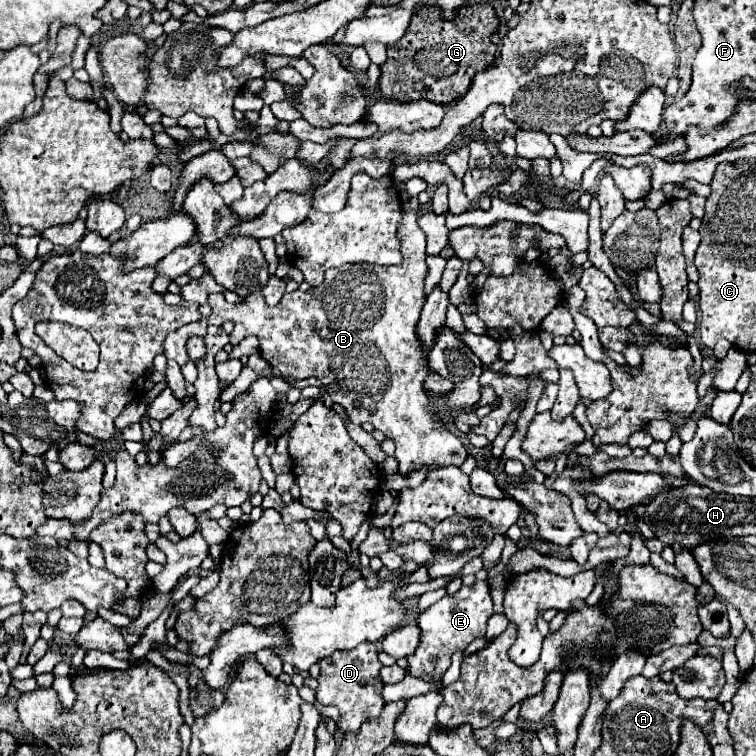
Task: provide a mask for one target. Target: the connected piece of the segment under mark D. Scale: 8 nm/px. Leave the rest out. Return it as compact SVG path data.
M363 641L351 651L339 651L331 657L325 657L319 661L321 673L319 673L319 687L315 689L317 701L321 705L333 705L339 709L339 721L337 731L341 733L355 733L355 729L361 727L371 717L379 717L385 701L381 697L383 683L379 677L379 669L383 667L377 659L377 647L371 641Z

